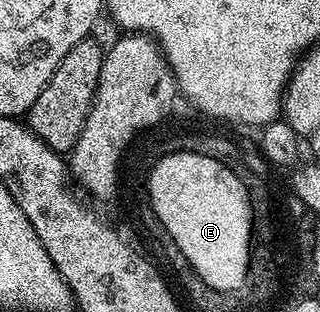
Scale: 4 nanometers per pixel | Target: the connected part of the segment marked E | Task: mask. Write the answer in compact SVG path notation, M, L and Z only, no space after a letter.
M172 152L161 157L147 173L147 194L156 200L161 219L177 237L186 256L197 265L205 280L219 288L238 284L245 267L248 212L241 185L211 160Z

